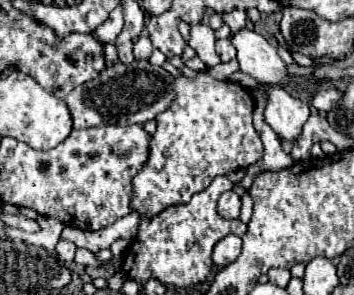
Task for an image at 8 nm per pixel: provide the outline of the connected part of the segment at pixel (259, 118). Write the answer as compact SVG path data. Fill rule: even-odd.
M254 90L252 98L254 98L254 104L256 104L254 106L254 128L260 132L260 138L264 142L264 156L262 156L262 160L256 166L248 168L248 174L236 184L236 188L242 188L242 190L250 188L254 174L258 174L260 170L282 170L282 168L290 168L294 164L292 156L282 150L274 130L270 130L270 126L264 120L266 94L260 92L260 90Z

